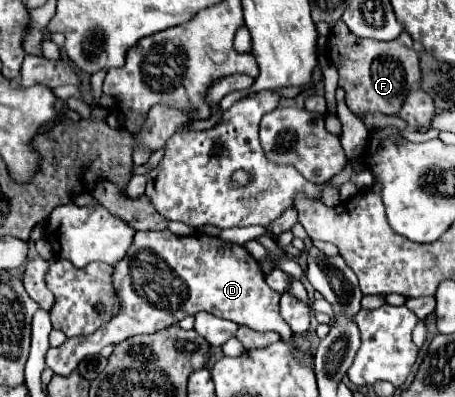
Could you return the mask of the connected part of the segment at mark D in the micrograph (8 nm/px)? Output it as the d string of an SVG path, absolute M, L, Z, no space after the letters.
M169 230L137 232L125 258L113 266L113 288L121 302L119 314L91 336L67 338L61 346L49 348L47 366L55 374L69 376L85 356L97 354L103 346L119 344L137 334L157 332L201 310L259 332L275 330L285 342L293 338L291 328L283 324L279 314L281 294L265 284L259 262L243 246L225 246L209 234L175 236Z

